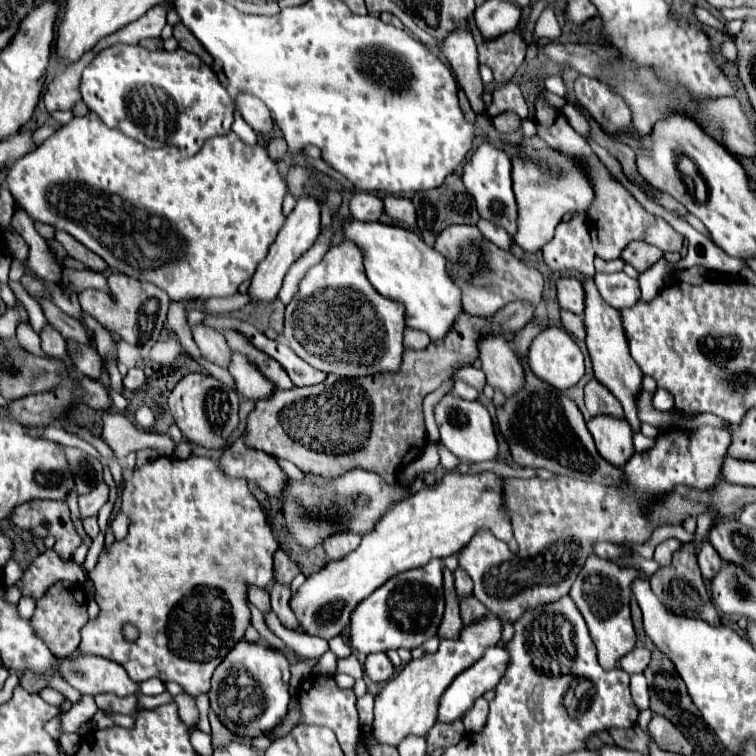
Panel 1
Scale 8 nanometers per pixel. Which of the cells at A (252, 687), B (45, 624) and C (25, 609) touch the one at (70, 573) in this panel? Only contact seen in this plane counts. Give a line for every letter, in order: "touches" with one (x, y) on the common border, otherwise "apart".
A: apart
B: touches (58, 581)
C: touches (30, 596)

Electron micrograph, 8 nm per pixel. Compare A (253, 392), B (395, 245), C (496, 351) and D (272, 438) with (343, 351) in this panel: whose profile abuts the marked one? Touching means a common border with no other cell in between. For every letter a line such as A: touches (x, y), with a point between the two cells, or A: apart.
A: apart
B: touches (371, 283)
C: apart
D: touches (380, 374)

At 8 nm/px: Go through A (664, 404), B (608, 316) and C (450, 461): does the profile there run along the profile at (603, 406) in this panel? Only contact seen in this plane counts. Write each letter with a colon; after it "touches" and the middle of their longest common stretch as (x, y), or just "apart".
A: apart
B: touches (613, 395)
C: apart

